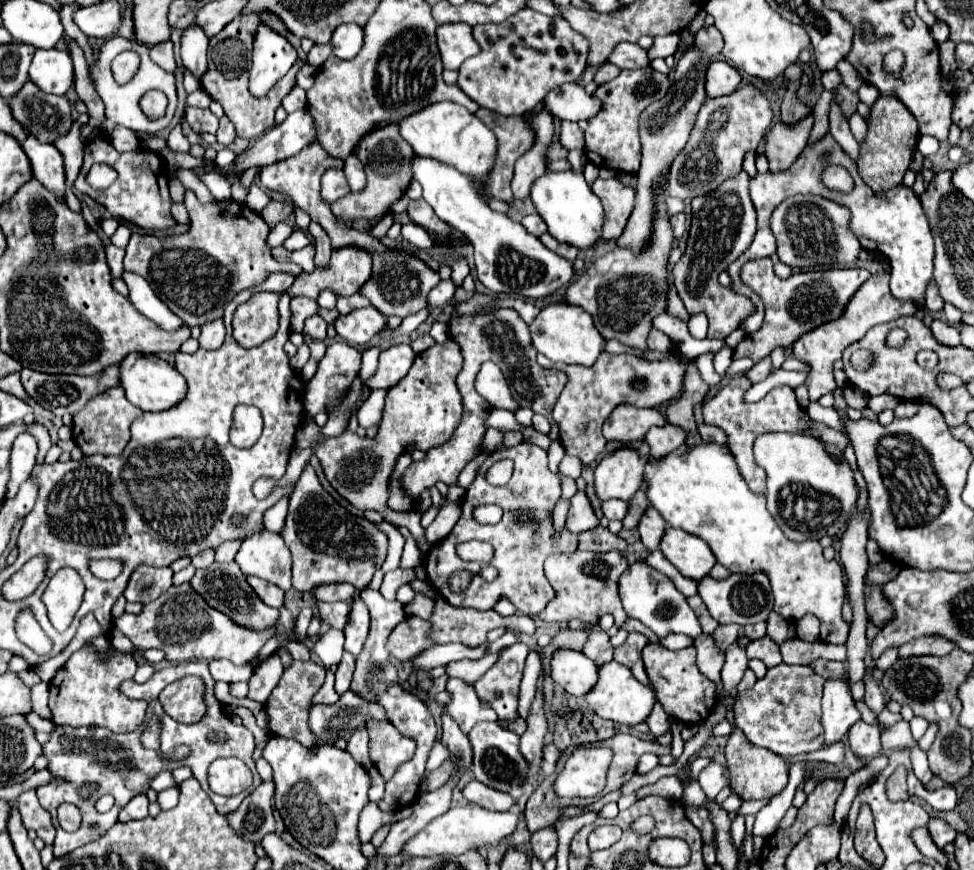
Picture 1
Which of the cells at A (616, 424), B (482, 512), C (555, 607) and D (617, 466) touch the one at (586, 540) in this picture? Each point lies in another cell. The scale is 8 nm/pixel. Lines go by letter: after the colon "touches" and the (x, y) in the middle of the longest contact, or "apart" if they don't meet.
A: apart
B: apart
C: touches (602, 552)
D: apart

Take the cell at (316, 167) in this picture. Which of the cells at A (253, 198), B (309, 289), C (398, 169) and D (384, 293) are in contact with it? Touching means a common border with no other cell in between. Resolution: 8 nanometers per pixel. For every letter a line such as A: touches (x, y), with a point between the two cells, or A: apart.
A: touches (261, 186)
B: touches (355, 247)
C: touches (334, 215)
D: touches (380, 251)

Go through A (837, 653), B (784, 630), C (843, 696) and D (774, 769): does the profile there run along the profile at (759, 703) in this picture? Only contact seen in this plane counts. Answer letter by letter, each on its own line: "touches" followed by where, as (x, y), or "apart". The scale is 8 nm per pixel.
A: touches (795, 664)
B: apart
C: touches (821, 714)
D: touches (750, 741)

